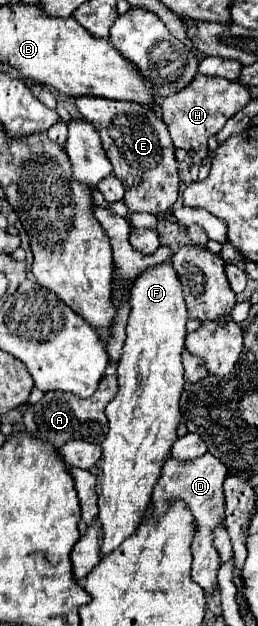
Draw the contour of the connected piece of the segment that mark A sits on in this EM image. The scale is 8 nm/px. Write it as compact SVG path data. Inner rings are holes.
M114 374L104 376L96 394L90 398L78 398L78 396L66 394L66 392L46 392L44 398L34 406L40 438L54 444L56 448L64 446L72 438L102 444L106 438L106 430L108 430L104 408L110 402L110 398L114 398L116 392L118 392L118 382L116 382Z

